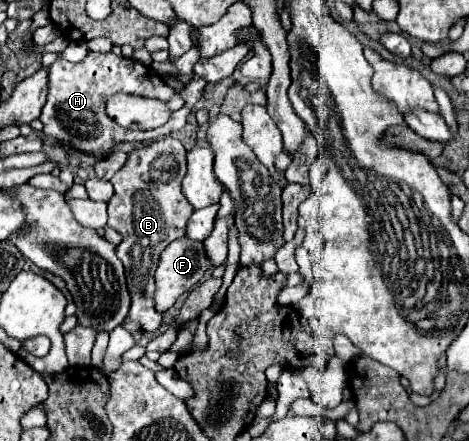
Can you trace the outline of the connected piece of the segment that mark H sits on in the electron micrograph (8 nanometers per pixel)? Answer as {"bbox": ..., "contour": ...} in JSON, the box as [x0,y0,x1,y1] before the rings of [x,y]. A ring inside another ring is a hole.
{"bbox":[40,52,206,154],"contour":[[[88,52],[88,56],[74,64],[68,62],[64,58],[58,58],[52,66],[50,66],[50,92],[48,92],[48,102],[42,108],[40,120],[44,122],[44,134],[62,142],[70,142],[72,146],[76,146],[82,152],[90,152],[90,154],[104,154],[108,152],[116,142],[122,140],[154,140],[158,136],[166,136],[172,132],[178,132],[184,124],[188,114],[192,114],[194,104],[202,98],[204,90],[206,90],[206,80],[200,76],[194,76],[182,90],[174,90],[170,88],[156,72],[152,72],[150,68],[146,68],[144,64],[140,64],[134,58],[122,58],[116,56],[112,52]],[[114,94],[136,94],[136,96],[146,96],[146,98],[158,98],[158,100],[170,100],[176,94],[194,94],[190,96],[190,100],[186,100],[184,96],[184,106],[174,112],[174,116],[160,128],[154,130],[142,130],[142,132],[132,132],[126,130],[122,126],[116,126],[116,122],[104,112],[106,106],[106,98],[114,96]]]}

